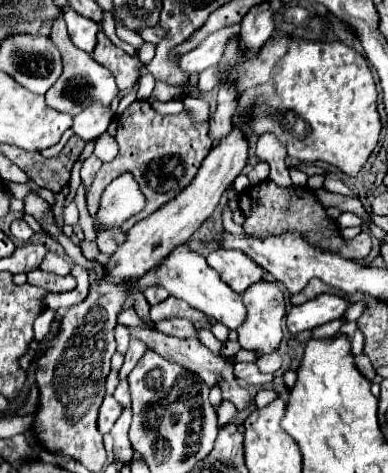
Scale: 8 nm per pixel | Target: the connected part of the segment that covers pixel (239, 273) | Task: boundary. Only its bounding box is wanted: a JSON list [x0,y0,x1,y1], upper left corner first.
[207,247,263,293]

